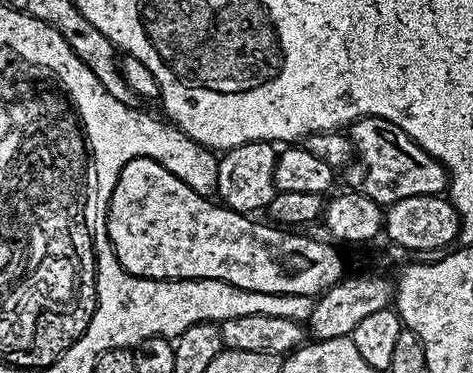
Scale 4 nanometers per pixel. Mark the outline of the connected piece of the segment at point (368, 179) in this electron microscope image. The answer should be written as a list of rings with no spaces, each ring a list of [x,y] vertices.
[[[359,118],[351,123],[349,137],[355,149],[357,162],[363,165],[361,192],[386,208],[405,196],[422,194],[442,195],[448,189],[447,170],[425,152],[401,128],[384,118]]]

